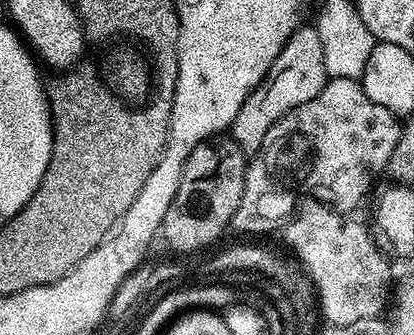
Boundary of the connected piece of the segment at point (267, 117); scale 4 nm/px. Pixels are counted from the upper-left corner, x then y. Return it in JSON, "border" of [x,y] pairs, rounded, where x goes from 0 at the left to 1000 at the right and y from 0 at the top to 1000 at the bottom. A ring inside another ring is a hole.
{"border":[[[727,81],[700,104],[691,140],[662,176],[657,215],[630,254],[609,275],[585,307],[575,343],[560,358],[556,403],[575,427],[575,439],[592,463],[606,463],[633,439],[633,415],[643,415],[643,391],[671,367],[703,325],[717,325],[729,307],[749,307],[768,272],[797,236],[787,212],[783,152],[787,122],[771,110],[761,81]]]}

